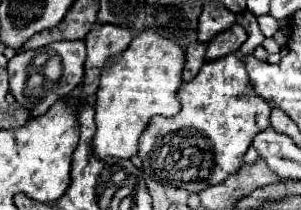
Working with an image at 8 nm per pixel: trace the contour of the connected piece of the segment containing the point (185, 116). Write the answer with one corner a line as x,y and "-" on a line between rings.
226,55
220,59
206,61
198,75
184,83
178,89
178,97
182,109
174,117
152,117
140,137
138,157
142,159
142,169
146,175
156,179
160,185
170,185
178,189
186,189
192,193
200,193
220,181
226,181
234,175
240,165
246,149
250,147
252,139
270,127
270,105
258,97
250,85
248,73
244,69
244,61
236,55

